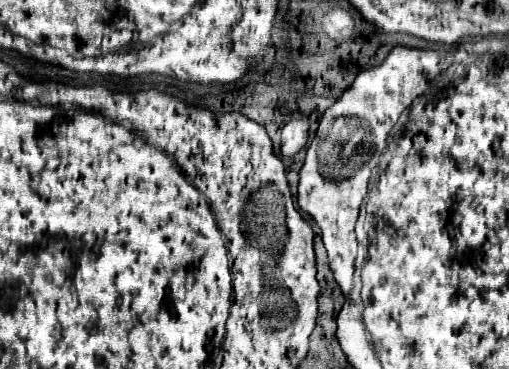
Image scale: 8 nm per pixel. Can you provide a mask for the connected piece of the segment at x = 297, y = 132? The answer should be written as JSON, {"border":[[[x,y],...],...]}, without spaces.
{"border":[[[299,118],[291,120],[281,130],[281,154],[283,156],[295,156],[305,144],[309,136],[309,120]]]}

